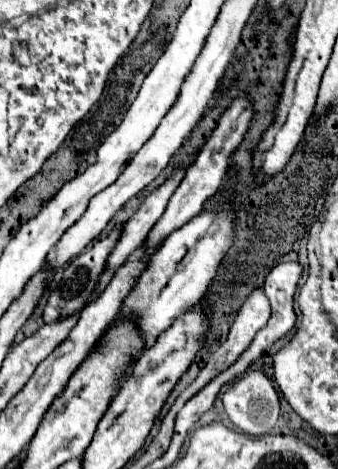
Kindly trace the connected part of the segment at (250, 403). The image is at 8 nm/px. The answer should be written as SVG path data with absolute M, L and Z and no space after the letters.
M251 371L241 381L231 385L223 393L223 405L225 405L225 411L227 411L229 419L231 419L231 423L237 429L241 429L243 433L251 435L251 437L267 435L275 427L277 417L279 417L279 397L277 397L277 391L273 389L273 383L261 371Z

